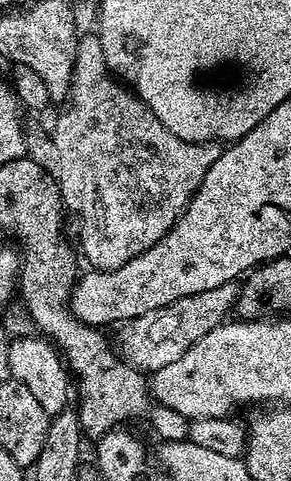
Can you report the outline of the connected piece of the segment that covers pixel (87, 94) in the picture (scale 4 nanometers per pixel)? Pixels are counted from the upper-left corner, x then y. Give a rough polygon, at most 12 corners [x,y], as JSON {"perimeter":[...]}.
{"perimeter":[[84,46],[60,180],[98,266],[180,208],[211,153]]}

